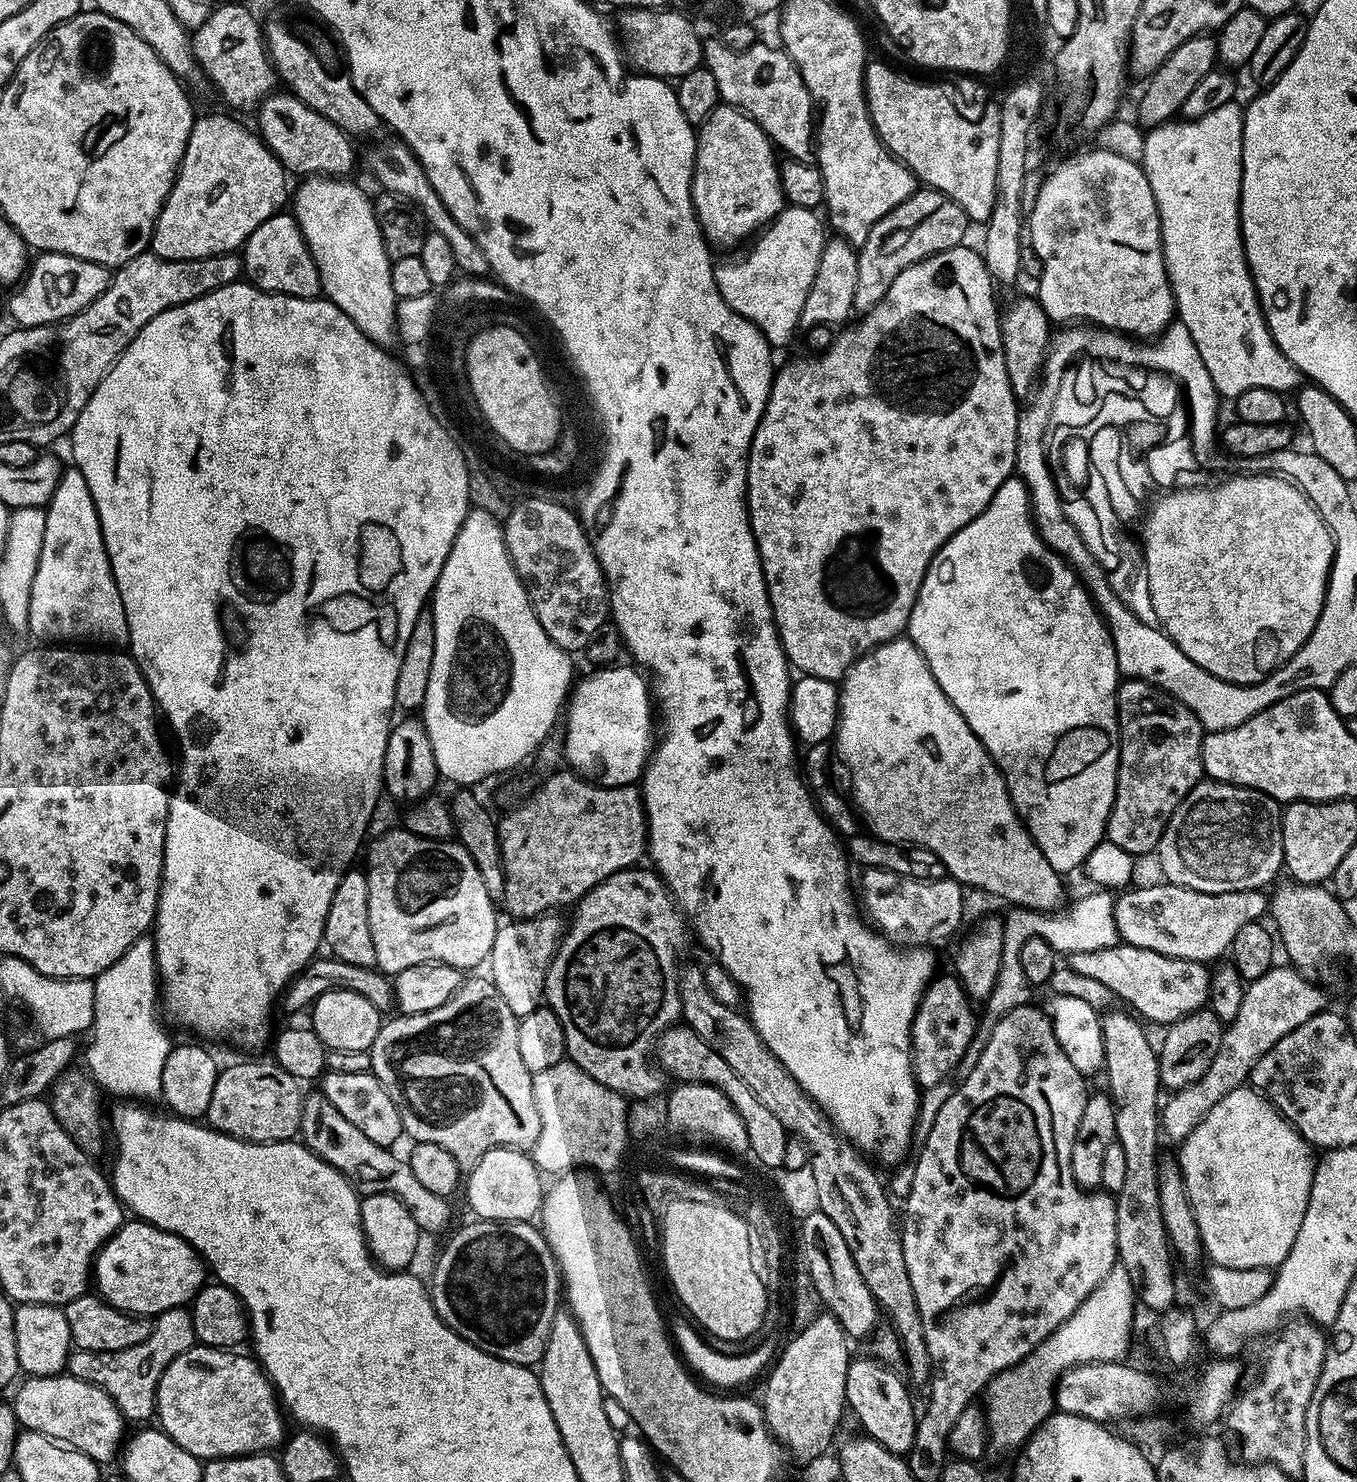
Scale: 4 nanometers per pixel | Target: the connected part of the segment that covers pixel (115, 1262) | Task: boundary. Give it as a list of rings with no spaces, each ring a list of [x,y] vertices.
[[[139,1218],[121,1224],[119,1230],[100,1247],[94,1261],[94,1288],[100,1299],[134,1316],[155,1318],[171,1308],[183,1308],[196,1297],[205,1283],[206,1265],[199,1252],[195,1252],[182,1237],[155,1228]]]

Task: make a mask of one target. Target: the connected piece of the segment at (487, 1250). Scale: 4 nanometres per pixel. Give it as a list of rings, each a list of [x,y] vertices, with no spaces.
[[[502,1220],[471,1221],[448,1240],[448,1245],[436,1260],[436,1269],[430,1280],[430,1295],[434,1310],[466,1342],[478,1346],[486,1354],[506,1362],[525,1366],[539,1365],[544,1357],[550,1326],[562,1300],[562,1281],[556,1260],[544,1241],[544,1234],[532,1222],[505,1222]]]

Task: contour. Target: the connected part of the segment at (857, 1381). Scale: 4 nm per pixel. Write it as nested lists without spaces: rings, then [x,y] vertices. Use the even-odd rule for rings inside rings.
[[[853,1359],[846,1370],[846,1404],[861,1424],[863,1435],[878,1441],[886,1450],[897,1454],[907,1454],[916,1446],[916,1422],[918,1408],[912,1405],[909,1385],[899,1380],[891,1372],[887,1363],[879,1359]]]

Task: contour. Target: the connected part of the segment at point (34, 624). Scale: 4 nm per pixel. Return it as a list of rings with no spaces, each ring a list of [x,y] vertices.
[[[75,466],[69,468],[69,472],[67,469],[61,475],[52,500],[46,505],[42,550],[36,557],[36,573],[30,590],[27,631],[33,632],[40,639],[37,641],[40,642],[88,642],[84,640],[93,640],[96,643],[93,645],[96,646],[124,646],[128,644],[126,610],[122,606],[118,586],[114,582],[114,574],[106,554],[94,498],[79,468]]]

